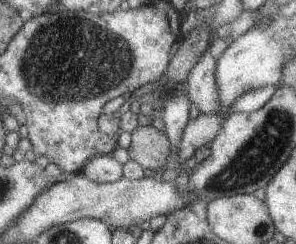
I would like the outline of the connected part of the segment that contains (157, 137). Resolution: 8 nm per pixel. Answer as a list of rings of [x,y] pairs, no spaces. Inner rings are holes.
[[[138,126],[131,133],[131,143],[127,153],[130,160],[135,161],[142,170],[157,172],[163,170],[166,167],[169,151],[171,143],[164,131],[158,131],[152,126]]]

